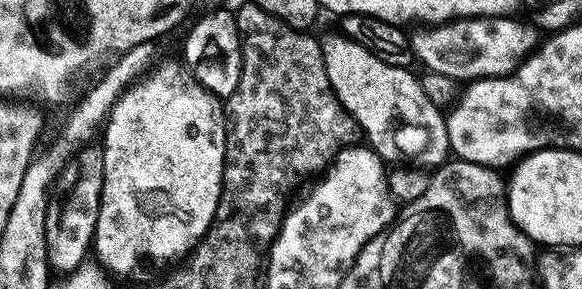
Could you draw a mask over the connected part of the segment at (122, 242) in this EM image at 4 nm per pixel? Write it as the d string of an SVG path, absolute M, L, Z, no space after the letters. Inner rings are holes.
M185 64L179 69L162 69L162 73L157 73L154 81L135 80L130 85L134 93L128 88L115 102L113 109L109 115L109 122L105 126L104 141L106 139L106 157L101 158L102 169L104 171L104 179L102 181L102 199L100 202L99 213L97 215L97 227L95 229L94 251L97 251L99 262L108 268L111 272L124 273L135 265L136 259L140 254L150 255L158 259L166 259L176 255L183 256L198 244L200 239L210 228L217 210L218 200L221 197L222 172L225 169L225 159L223 157L224 138L227 136L228 121L224 116L224 105L217 101L204 86L201 85L199 78L192 72L186 77L191 70ZM138 89L154 89L154 93L138 93ZM210 133L210 153L216 157L214 165L210 161L202 161L202 156L206 153L206 145L202 142L202 137L208 136Z

